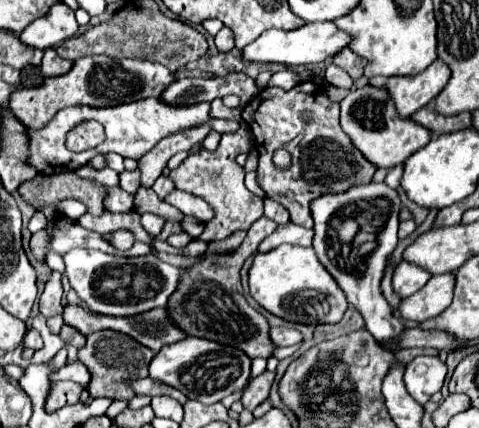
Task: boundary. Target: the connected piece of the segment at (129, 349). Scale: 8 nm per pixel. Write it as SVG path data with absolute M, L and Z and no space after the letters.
M96 331L92 335L88 335L86 345L78 351L78 359L88 367L92 381L90 381L90 395L92 397L110 397L110 399L126 399L130 401L134 397L134 389L130 385L126 385L128 373L134 371L142 371L146 373L146 363L144 361L152 361L154 353L136 343L132 337L128 335L120 335L118 331Z

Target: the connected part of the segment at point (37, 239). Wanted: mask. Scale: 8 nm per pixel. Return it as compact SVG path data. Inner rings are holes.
M46 231L34 233L34 235L32 235L32 241L30 241L30 247L32 247L32 253L34 253L38 259L44 259L44 257L46 257L46 247L48 247Z

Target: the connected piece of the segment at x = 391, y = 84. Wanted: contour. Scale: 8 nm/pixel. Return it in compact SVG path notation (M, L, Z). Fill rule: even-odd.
M436 59L418 75L402 77L372 77L370 85L386 87L396 103L400 117L410 117L420 107L426 107L448 83L450 71L442 59Z

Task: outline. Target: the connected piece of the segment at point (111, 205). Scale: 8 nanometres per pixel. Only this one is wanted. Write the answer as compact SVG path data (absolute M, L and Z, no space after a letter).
M108 187L104 197L104 207L110 213L126 213L134 207L134 195L126 193L122 187Z

